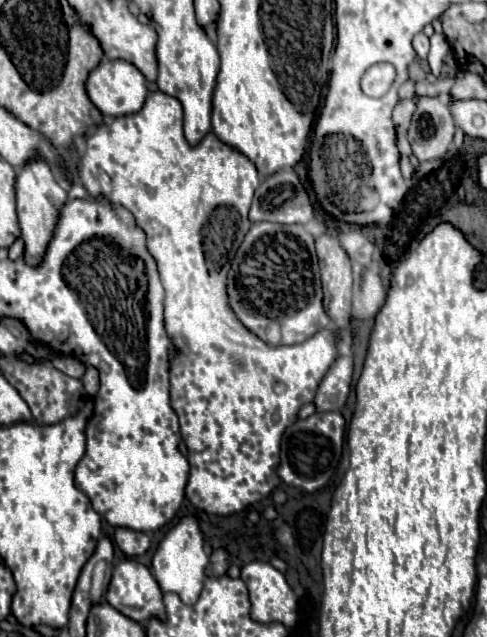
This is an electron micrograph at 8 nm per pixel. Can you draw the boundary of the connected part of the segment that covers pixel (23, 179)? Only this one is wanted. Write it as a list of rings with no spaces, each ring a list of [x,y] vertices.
[[[32,160],[22,170],[18,170],[16,202],[18,202],[22,240],[24,240],[24,262],[30,266],[38,266],[48,250],[52,236],[54,236],[60,210],[68,202],[68,194],[66,194],[66,190],[62,190],[58,186],[50,166],[44,160]]]

